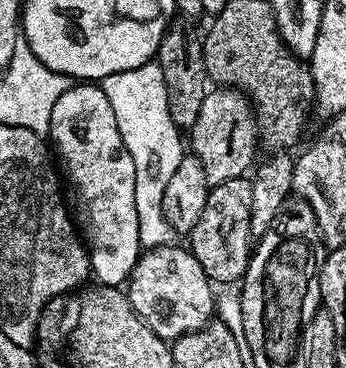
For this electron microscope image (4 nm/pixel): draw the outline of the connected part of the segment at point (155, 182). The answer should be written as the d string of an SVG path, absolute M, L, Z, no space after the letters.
M151 61L136 69L112 73L100 80L100 86L112 104L112 111L116 113L116 125L132 157L132 165L136 165L136 216L139 217L139 245L142 249L169 247L175 242L176 233L164 217L164 188L168 186L172 173L176 173L176 165L180 165L184 154L184 139L183 136L182 139L178 136L181 135L180 129L172 121L172 113L168 113L168 89L164 85L164 73L158 62Z

